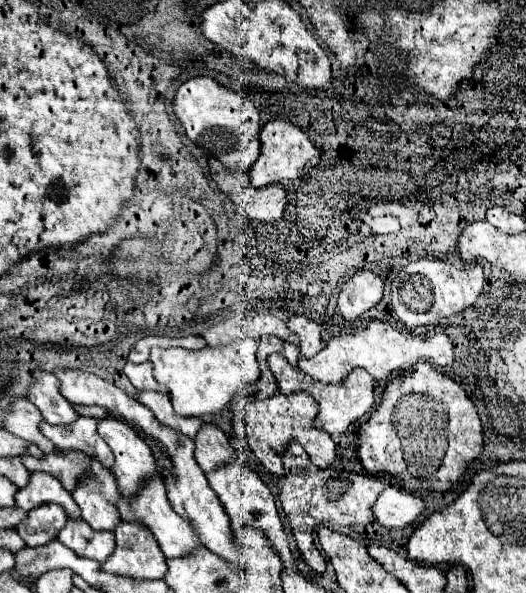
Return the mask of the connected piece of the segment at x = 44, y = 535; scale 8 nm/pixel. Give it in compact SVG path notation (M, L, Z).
M42 504L28 512L28 520L18 528L18 534L28 548L48 544L64 528L68 516L58 504Z

